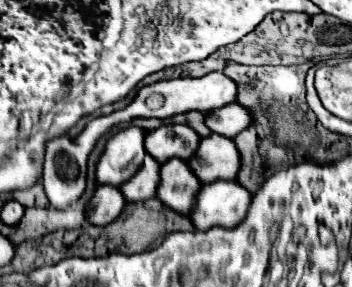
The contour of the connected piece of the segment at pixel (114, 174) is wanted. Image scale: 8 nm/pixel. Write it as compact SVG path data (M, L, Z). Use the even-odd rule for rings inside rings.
M128 127L116 133L104 147L100 161L96 165L96 185L120 187L128 181L142 165L146 131L138 127Z

